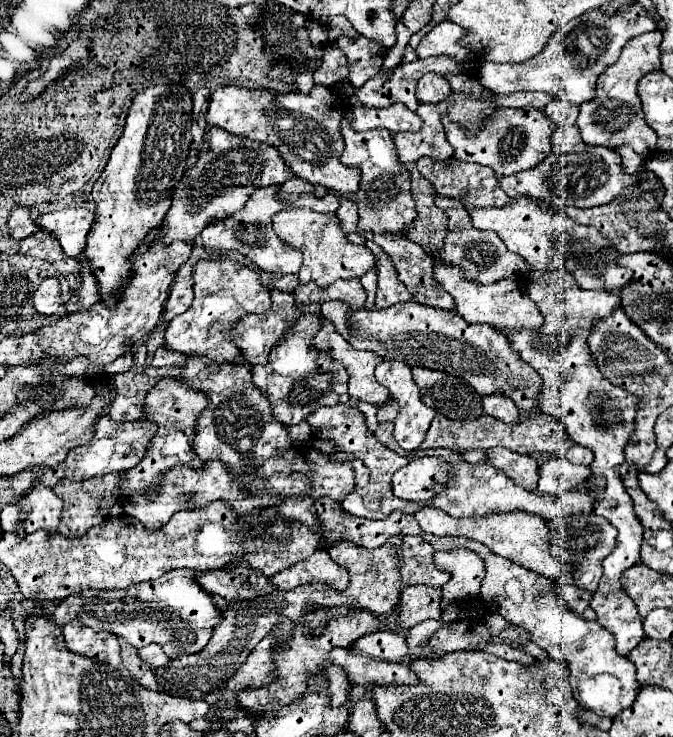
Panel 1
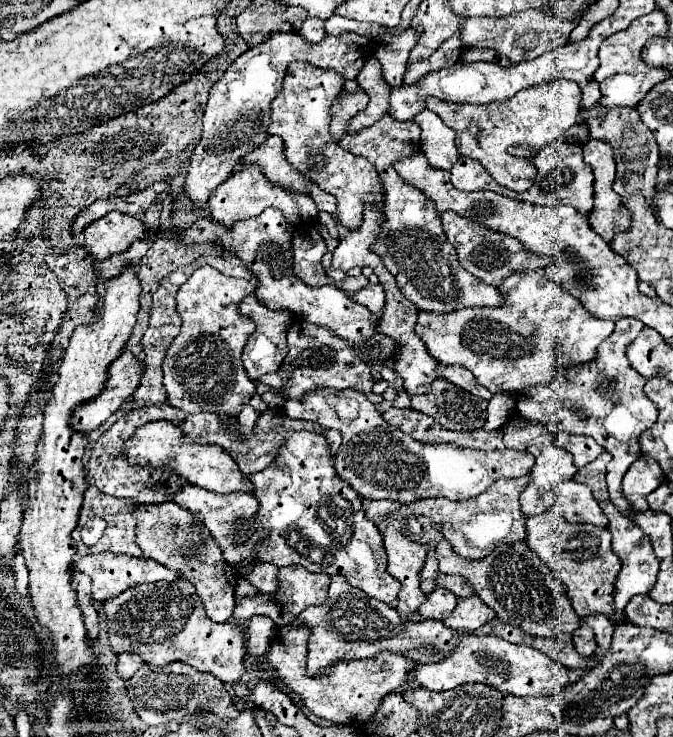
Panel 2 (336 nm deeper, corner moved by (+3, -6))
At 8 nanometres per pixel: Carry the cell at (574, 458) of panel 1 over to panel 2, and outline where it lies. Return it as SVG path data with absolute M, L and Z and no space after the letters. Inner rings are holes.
M604 451L598 459L588 463L588 467L578 469L578 473L574 475L574 481L584 483L592 489L596 501L608 501L610 499L608 487L606 487L606 465L610 459L612 459L612 455Z

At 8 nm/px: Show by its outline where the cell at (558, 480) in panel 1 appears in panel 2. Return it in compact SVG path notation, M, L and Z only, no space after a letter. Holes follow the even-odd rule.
M564 481L558 487L556 499L564 507L564 517L570 523L592 523L596 527L608 527L608 519L592 497L590 487L584 487L576 481Z

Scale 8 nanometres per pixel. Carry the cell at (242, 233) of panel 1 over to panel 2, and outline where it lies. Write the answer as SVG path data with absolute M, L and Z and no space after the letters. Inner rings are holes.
M238 165L234 169L234 173L228 177L228 181L212 191L212 195L208 199L208 207L210 207L212 219L224 223L226 227L232 227L236 221L248 219L252 215L260 215L268 207L280 209L284 213L284 217L288 221L292 221L292 223L296 221L296 225L300 221L302 223L312 223L316 219L316 215L318 215L318 209L316 209L314 201L308 195L284 189L284 187L274 185L274 183L268 183L264 173L256 165Z

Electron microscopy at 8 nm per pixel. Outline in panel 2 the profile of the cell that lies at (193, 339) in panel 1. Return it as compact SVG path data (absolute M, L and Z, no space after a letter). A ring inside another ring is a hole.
M210 265L200 267L178 289L176 303L182 319L182 331L168 347L164 359L164 387L168 403L186 411L210 411L216 415L238 415L244 405L264 411L268 405L256 393L242 365L242 349L254 333L254 323L238 315L238 303L254 293L256 285L248 279L222 275Z

